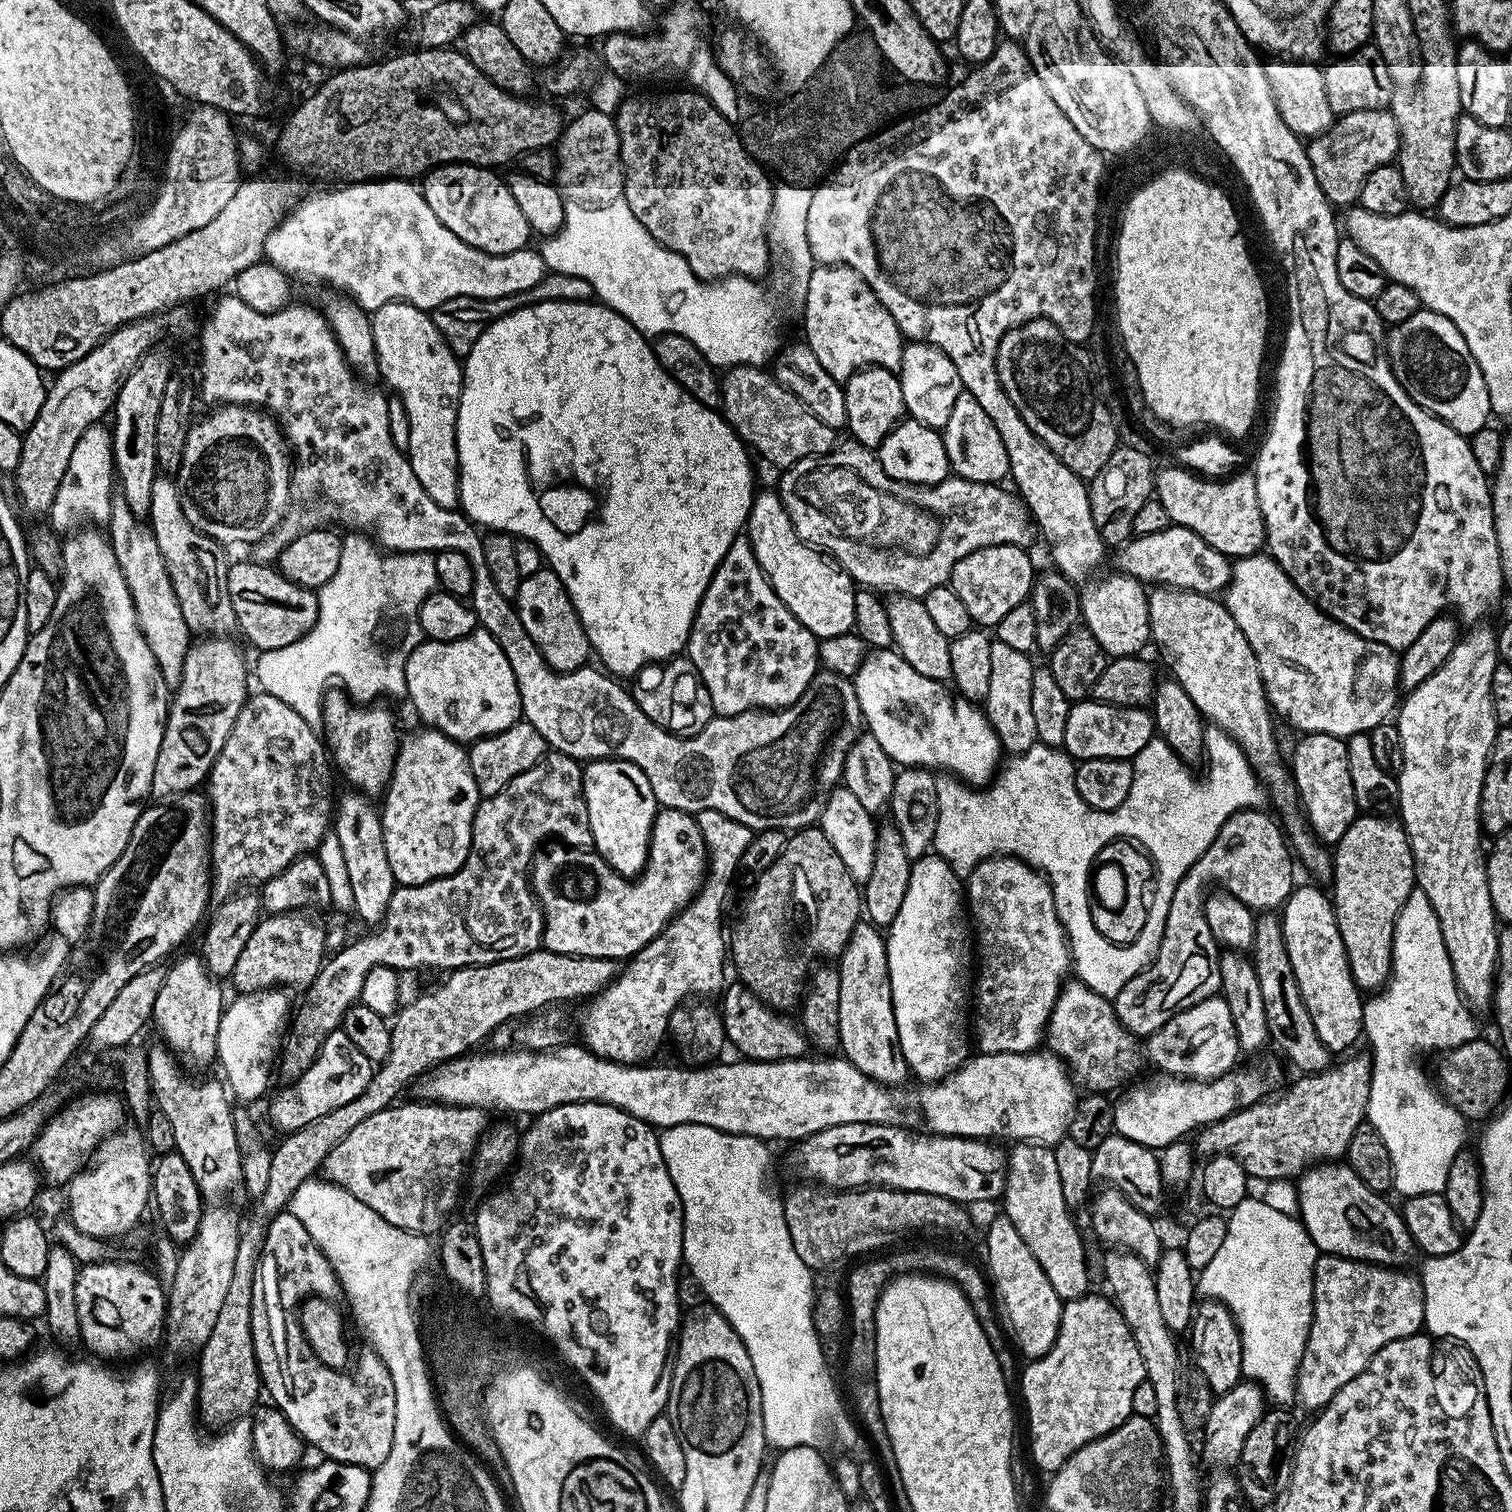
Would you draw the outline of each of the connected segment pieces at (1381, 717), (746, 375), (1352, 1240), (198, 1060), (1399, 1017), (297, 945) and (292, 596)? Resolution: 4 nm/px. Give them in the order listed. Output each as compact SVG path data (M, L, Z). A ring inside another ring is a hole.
M1257 554L1254 556L1241 556L1232 564L1232 579L1228 581L1227 588L1222 593L1222 603L1228 609L1230 615L1234 618L1234 622L1238 622L1238 630L1242 630L1242 634L1246 634L1246 642L1250 642L1250 646L1254 650L1254 654L1258 658L1258 670L1260 671L1260 681L1264 683L1264 692L1268 696L1268 702L1272 710L1280 717L1285 716L1290 720L1294 727L1301 728L1301 733L1325 732L1331 736L1339 736L1347 738L1358 734L1359 732L1369 733L1372 729L1385 723L1389 719L1388 716L1397 711L1400 700L1399 690L1399 653L1385 644L1379 644L1373 640L1364 640L1356 632L1351 632L1344 624L1333 620L1326 612L1320 611L1319 604L1313 602L1309 597L1305 596L1300 587L1281 570L1279 564L1268 554Z
M739 364L737 368L729 368L719 377L720 403L722 415L726 423L736 431L736 436L757 457L761 456L768 464L773 464L779 470L793 468L799 460L807 456L825 456L838 443L837 429L826 426L822 418L818 418L790 390L786 390L776 380L771 371L760 366Z
M1320 1162L1309 1167L1299 1177L1300 1185L1296 1188L1296 1196L1300 1199L1299 1219L1315 1242L1321 1253L1330 1256L1341 1256L1347 1260L1364 1260L1368 1264L1383 1264L1385 1268L1403 1269L1408 1255L1414 1252L1412 1236L1406 1230L1401 1213L1387 1204L1385 1197L1379 1192L1370 1190L1358 1174L1346 1162Z
M199 955L184 956L171 969L167 969L162 990L158 990L158 998L154 1002L152 1020L154 1028L164 1035L163 1043L181 1061L197 1064L204 1068L217 1059L216 1039L220 1017L226 1007L224 992L217 981L209 976L203 959Z
M1418 887L1413 888L1408 895L1396 919L1392 943L1392 973L1388 976L1387 984L1373 996L1376 996L1373 1000L1364 1000L1362 1029L1366 1040L1368 1036L1372 1043L1372 1078L1367 1123L1376 1131L1378 1138L1386 1142L1386 1150L1390 1150L1390 1162L1394 1170L1392 1186L1397 1193L1401 1192L1401 1197L1443 1192L1450 1174L1450 1162L1454 1162L1454 1158L1465 1147L1466 1121L1464 1115L1440 1095L1437 1085L1430 1079L1429 1073L1428 1076L1424 1073L1423 1066L1416 1059L1423 1052L1449 1052L1451 1048L1477 1039L1478 1032L1476 1020L1472 1017L1475 1016L1473 1009L1464 1003L1460 987L1456 984L1450 954L1442 938L1442 926L1438 926L1438 914L1434 914L1430 898L1426 898L1424 891Z
M300 912L268 914L257 923L230 977L230 983L237 988L237 993L255 994L277 986L304 990L314 982L326 959L326 932L304 916L307 915Z
M251 562L232 564L228 570L228 593L234 606L239 635L244 635L260 652L278 650L298 642L322 616L322 600L310 588L299 588L275 567Z

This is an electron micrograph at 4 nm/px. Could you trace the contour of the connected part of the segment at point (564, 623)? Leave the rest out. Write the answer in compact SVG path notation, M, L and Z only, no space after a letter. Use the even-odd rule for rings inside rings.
M541 566L534 574L523 577L514 603L522 630L526 630L534 646L538 646L548 667L558 673L573 672L589 663L593 655L590 638L586 638L578 610L574 610L574 602L570 602L570 594L566 586L562 586L562 578L558 578L556 571Z

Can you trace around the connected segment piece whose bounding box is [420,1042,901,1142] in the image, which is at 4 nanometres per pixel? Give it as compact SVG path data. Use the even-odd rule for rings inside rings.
M566 1042L560 1048L550 1049L548 1051L525 1051L525 1050L507 1050L495 1051L488 1050L485 1056L474 1056L476 1054L468 1054L463 1058L454 1059L447 1066L440 1066L435 1069L425 1079L424 1085L421 1086L420 1092L425 1101L428 1102L443 1102L445 1104L459 1104L465 1108L482 1108L485 1110L493 1110L497 1108L500 1112L532 1112L531 1114L539 1114L549 1112L552 1108L557 1108L563 1104L585 1104L586 1102L594 1102L595 1104L609 1104L615 1108L620 1108L626 1114L630 1114L634 1118L638 1118L643 1124L652 1125L653 1129L663 1130L670 1126L678 1126L679 1124L701 1124L702 1126L714 1126L723 1132L729 1132L735 1136L756 1136L759 1140L765 1142L773 1142L772 1140L792 1140L791 1142L799 1142L806 1136L813 1136L815 1132L826 1130L830 1126L842 1126L843 1124L853 1124L854 1122L862 1122L863 1124L890 1124L893 1126L899 1125L900 1120L900 1100L895 1096L891 1087L874 1082L866 1074L862 1074L862 1070L858 1070L858 1066L854 1066L843 1058L816 1058L820 1060L808 1060L809 1058L801 1058L799 1060L775 1060L774 1062L762 1062L761 1060L746 1060L743 1058L737 1059L737 1064L720 1064L721 1062L713 1062L707 1066L683 1066L684 1068L671 1068L668 1064L652 1064L647 1066L637 1066L636 1064L615 1064L613 1060L604 1060L600 1056L594 1055L589 1048L584 1047L583 1043Z

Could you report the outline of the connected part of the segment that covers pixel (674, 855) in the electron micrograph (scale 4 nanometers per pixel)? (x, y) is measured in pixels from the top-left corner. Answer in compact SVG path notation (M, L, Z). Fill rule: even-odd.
M660 808L657 811L648 843L648 861L635 879L618 875L595 850L570 848L559 842L541 847L532 857L530 883L544 910L543 947L560 955L604 956L617 961L635 956L700 891L704 885L707 858L708 848L704 844L702 830L696 824L695 815L673 808Z

